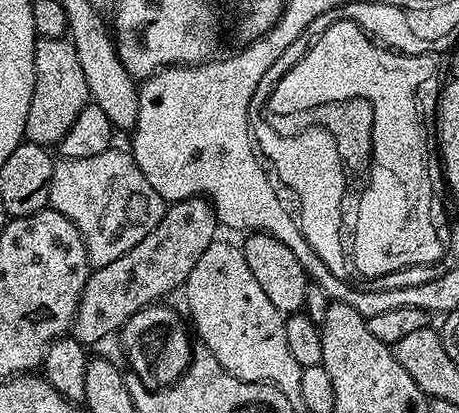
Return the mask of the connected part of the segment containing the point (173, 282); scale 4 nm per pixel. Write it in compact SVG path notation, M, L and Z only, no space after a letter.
M188 197L182 201L174 201L168 206L159 219L157 226L151 230L144 239L139 239L131 251L127 251L115 263L96 266L90 272L87 283L81 292L81 298L77 304L77 310L73 316L71 326L71 336L77 340L80 345L92 347L100 343L104 337L116 334L139 311L143 311L147 306L160 302L165 299L168 293L173 293L184 286L185 281L191 275L191 267L199 263L199 255L211 247L211 243L218 240L219 222L212 205L203 197Z

